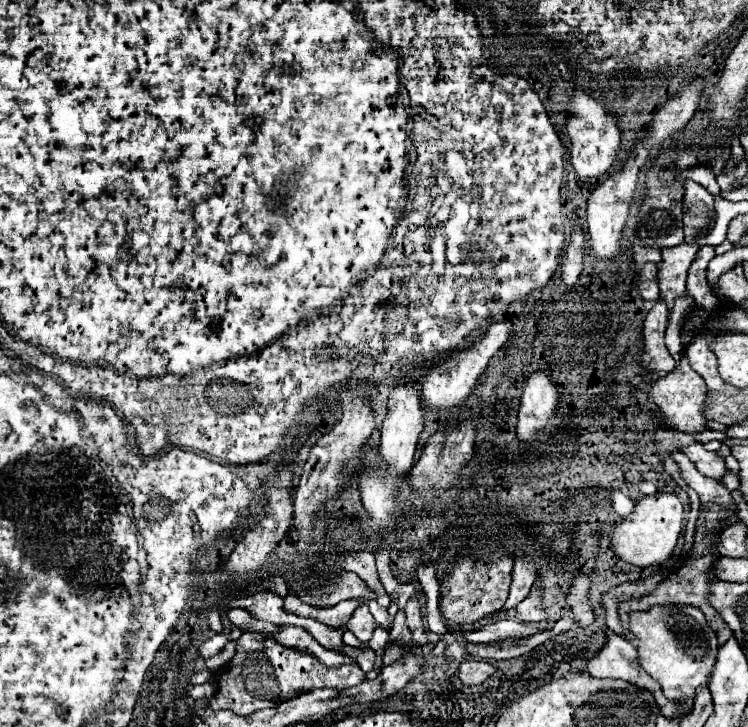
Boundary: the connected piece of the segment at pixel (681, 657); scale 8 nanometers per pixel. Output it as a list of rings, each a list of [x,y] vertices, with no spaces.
[[[660,604],[652,606],[646,612],[630,612],[630,628],[632,636],[636,638],[636,650],[638,650],[638,664],[662,686],[664,696],[668,700],[680,700],[684,696],[694,698],[694,690],[702,684],[706,684],[708,674],[716,662],[716,634],[708,626],[704,614],[696,606],[688,604]]]

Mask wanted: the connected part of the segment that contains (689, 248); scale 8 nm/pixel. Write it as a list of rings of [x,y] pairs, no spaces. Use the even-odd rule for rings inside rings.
[[[694,240],[694,242],[680,242],[680,246],[674,248],[662,248],[662,260],[658,264],[656,280],[660,286],[660,300],[668,304],[668,312],[672,312],[676,298],[688,296],[686,274],[700,246],[702,242]]]

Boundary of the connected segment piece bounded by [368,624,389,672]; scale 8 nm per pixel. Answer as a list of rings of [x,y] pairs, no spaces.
[[[376,626],[371,640],[368,642],[368,646],[370,646],[376,655],[376,659],[374,662],[374,670],[376,672],[380,672],[382,670],[382,656],[384,656],[384,647],[386,645],[387,639],[389,637],[389,632],[380,628],[380,626]]]

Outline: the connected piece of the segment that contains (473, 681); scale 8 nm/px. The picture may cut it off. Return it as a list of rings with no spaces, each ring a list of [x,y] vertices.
[[[464,660],[460,664],[460,672],[458,678],[462,680],[464,686],[478,686],[484,684],[492,674],[496,672],[496,668],[488,662],[472,662],[472,660]]]

